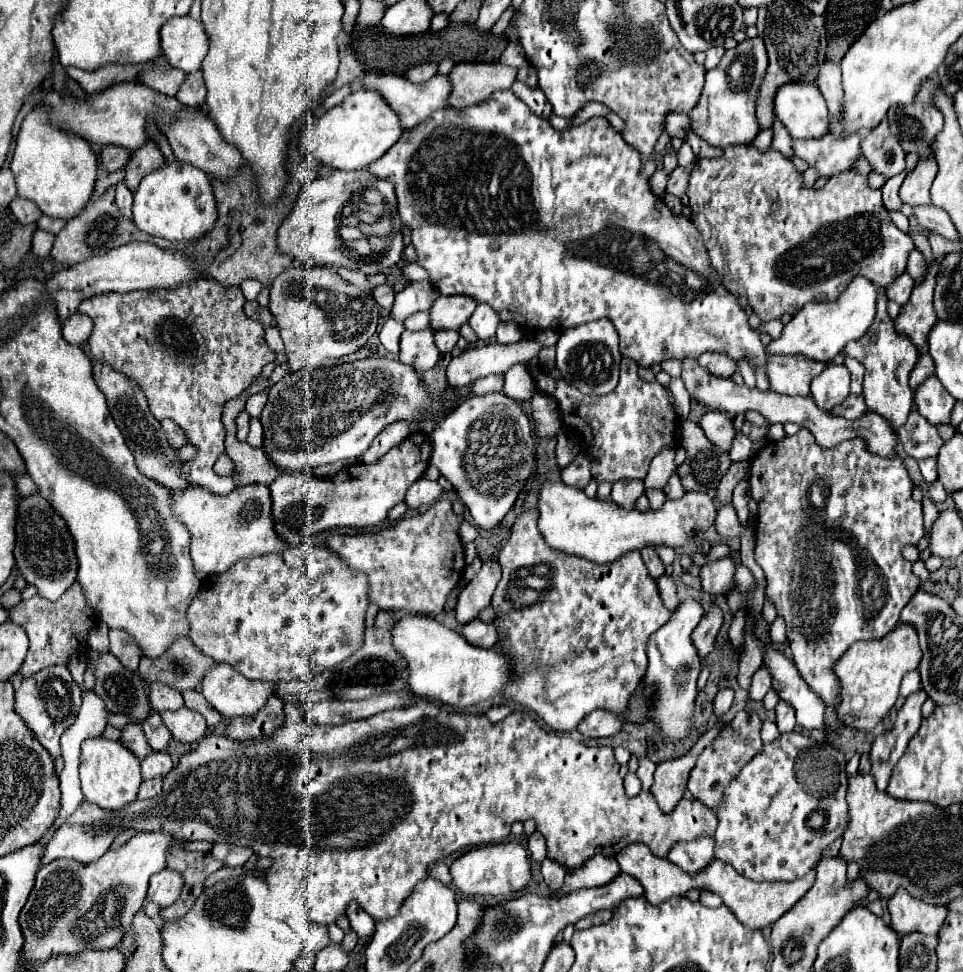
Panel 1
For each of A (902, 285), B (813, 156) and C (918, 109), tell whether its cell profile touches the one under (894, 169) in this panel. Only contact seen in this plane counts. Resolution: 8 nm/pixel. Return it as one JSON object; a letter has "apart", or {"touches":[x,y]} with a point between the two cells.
{"A":"apart","B":{"touches":[860,145]},"C":{"touches":[895,136]}}

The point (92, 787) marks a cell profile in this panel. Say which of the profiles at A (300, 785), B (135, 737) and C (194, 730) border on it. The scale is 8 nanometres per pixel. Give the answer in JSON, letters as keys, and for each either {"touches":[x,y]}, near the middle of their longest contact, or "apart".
{"A":{"touches":[105,808]},"B":{"touches":[128,750]},"C":"apart"}

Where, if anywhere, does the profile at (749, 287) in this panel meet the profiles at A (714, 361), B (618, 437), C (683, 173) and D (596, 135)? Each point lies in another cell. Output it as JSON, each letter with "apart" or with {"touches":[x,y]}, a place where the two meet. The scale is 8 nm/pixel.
{"A":"apart","B":"apart","C":{"touches":[689,179]},"D":{"touches":[710,259]}}

